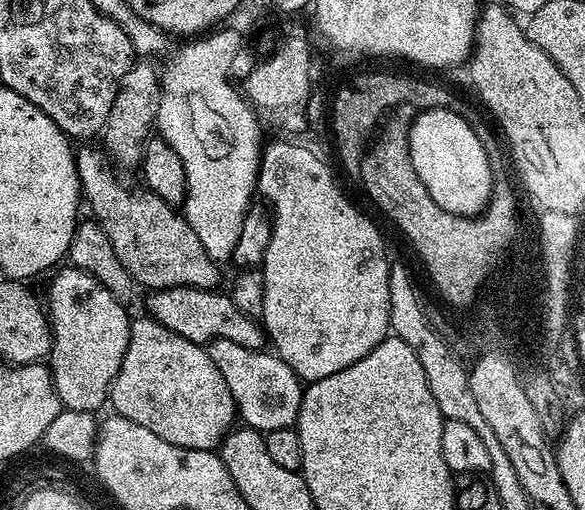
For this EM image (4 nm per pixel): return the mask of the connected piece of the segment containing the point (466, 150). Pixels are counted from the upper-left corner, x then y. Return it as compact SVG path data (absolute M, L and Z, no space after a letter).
M445 109L418 112L409 127L409 145L415 172L439 207L460 217L484 213L493 193L493 168L489 166L485 148L464 117Z

